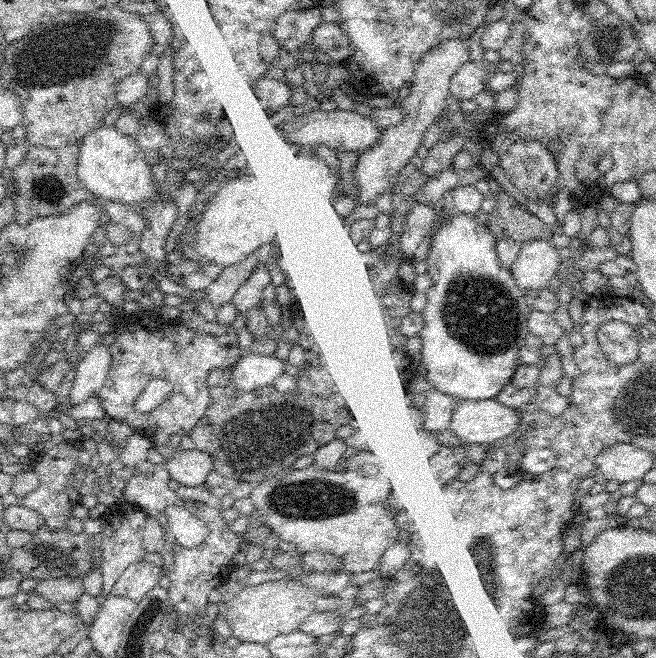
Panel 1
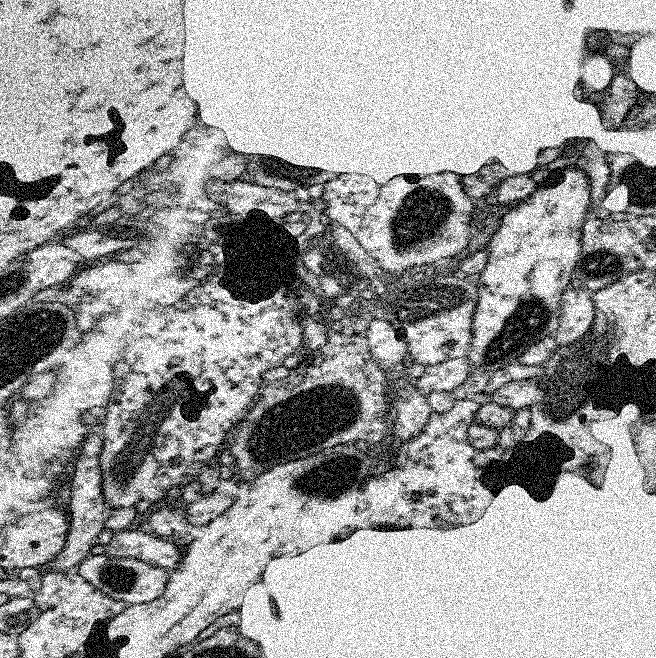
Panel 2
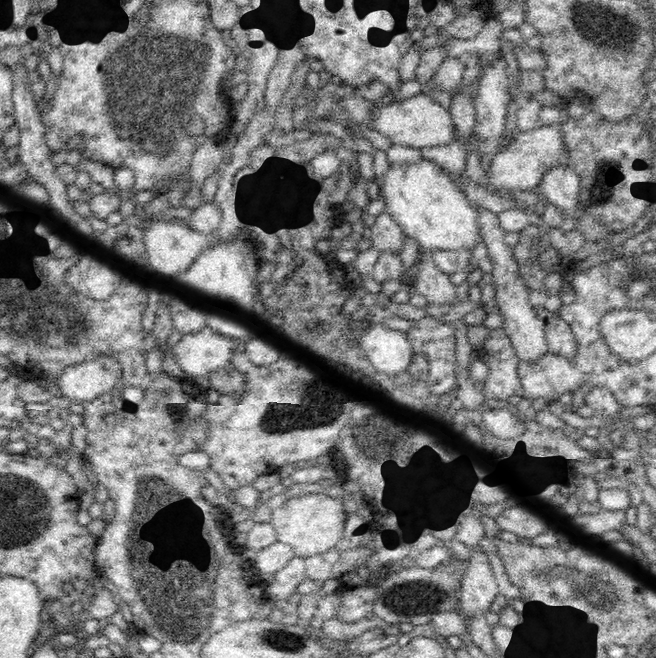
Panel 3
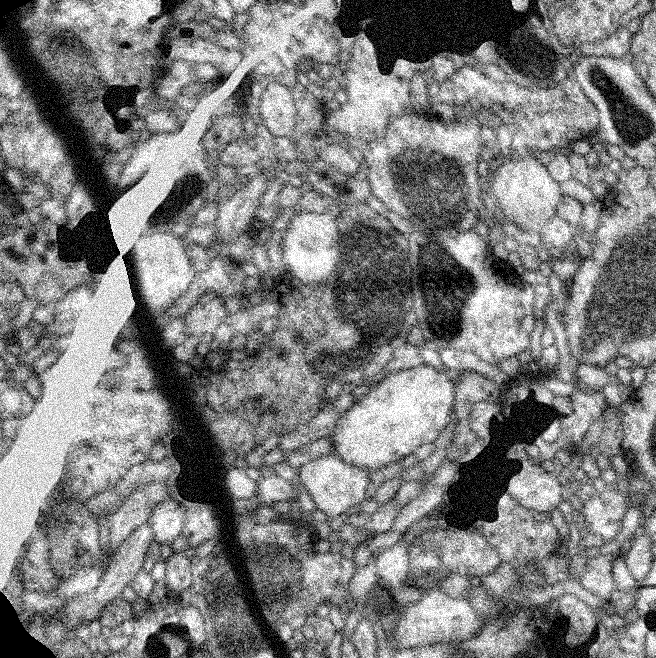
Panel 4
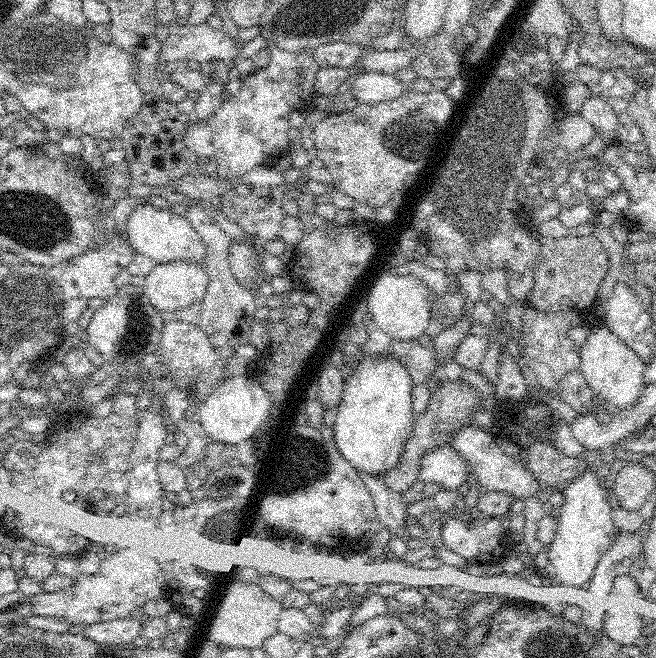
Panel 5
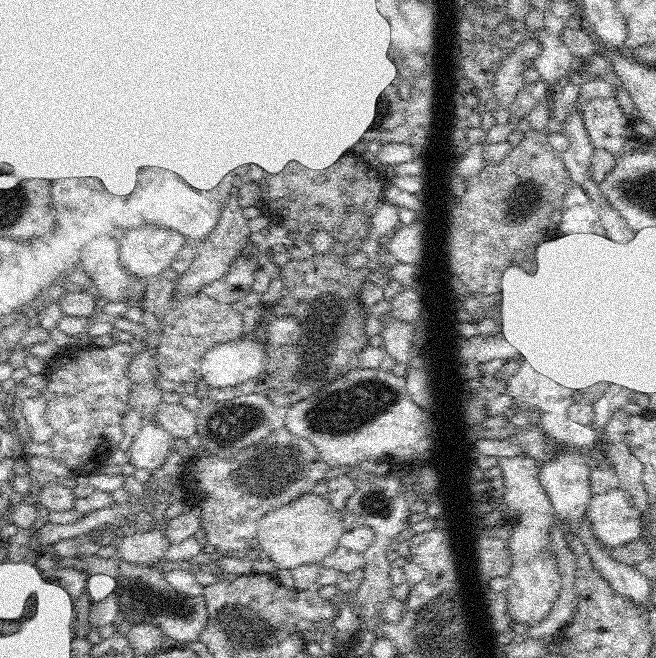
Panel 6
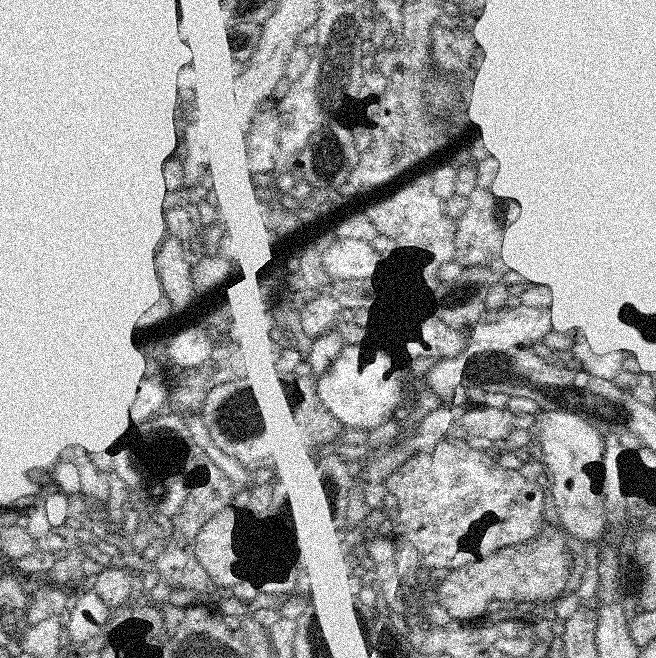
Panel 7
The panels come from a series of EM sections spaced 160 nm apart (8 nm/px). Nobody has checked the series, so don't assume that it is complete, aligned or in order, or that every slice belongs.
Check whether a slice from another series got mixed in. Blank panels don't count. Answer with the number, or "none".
2

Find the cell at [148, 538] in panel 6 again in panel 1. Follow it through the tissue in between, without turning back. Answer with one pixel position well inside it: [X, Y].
[62, 590]

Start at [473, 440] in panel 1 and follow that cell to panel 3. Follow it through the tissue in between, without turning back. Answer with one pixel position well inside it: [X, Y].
[197, 355]

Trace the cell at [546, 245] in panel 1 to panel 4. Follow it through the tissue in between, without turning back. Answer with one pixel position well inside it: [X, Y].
[338, 487]

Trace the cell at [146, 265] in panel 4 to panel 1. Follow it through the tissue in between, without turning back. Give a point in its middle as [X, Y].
[245, 215]

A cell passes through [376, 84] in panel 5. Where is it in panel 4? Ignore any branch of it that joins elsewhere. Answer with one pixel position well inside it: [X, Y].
[166, 521]

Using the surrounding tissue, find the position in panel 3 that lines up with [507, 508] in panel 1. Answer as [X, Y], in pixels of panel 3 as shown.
[149, 435]

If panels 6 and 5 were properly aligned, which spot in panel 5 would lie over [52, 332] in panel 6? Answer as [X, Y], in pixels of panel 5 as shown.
[56, 389]

